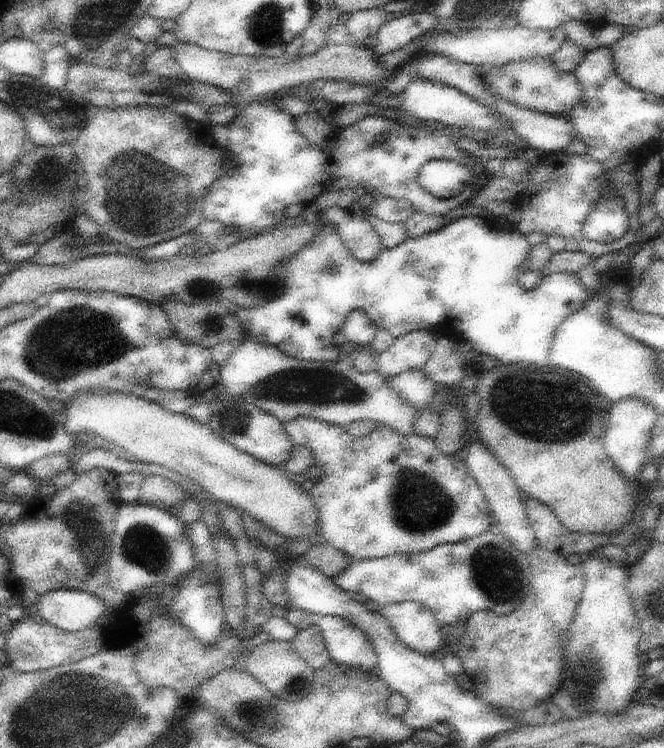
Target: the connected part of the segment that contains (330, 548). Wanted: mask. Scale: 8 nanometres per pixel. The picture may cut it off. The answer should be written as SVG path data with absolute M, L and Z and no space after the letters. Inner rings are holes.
M325 541L312 545L308 549L308 554L304 554L304 556L310 565L330 579L340 575L345 567L352 562L350 556L339 552L332 544Z

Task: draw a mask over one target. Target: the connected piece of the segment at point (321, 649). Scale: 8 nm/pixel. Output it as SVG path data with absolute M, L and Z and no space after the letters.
M316 624L299 631L291 646L315 672L331 660L323 635Z

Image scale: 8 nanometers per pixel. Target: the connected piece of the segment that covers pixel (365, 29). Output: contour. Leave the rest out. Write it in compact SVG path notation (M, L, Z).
M372 8L354 12L349 17L346 26L351 39L350 43L363 46L367 45L369 37L378 35L378 32L394 16L387 14L383 8Z

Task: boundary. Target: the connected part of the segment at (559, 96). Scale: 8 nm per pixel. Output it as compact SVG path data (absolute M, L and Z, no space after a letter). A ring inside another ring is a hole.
M536 57L506 63L501 69L486 68L484 84L502 100L510 100L522 108L548 112L560 116L571 116L572 110L582 100L582 84L575 73L558 70L550 58Z

